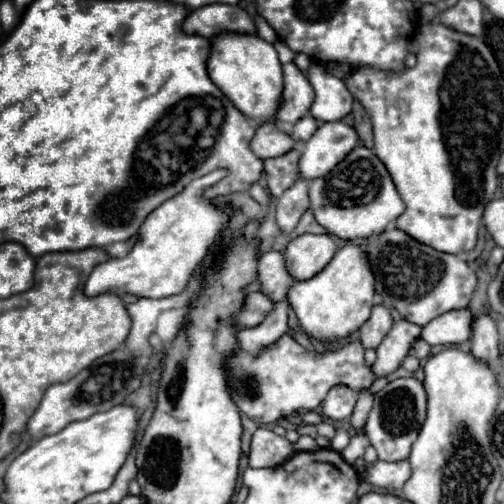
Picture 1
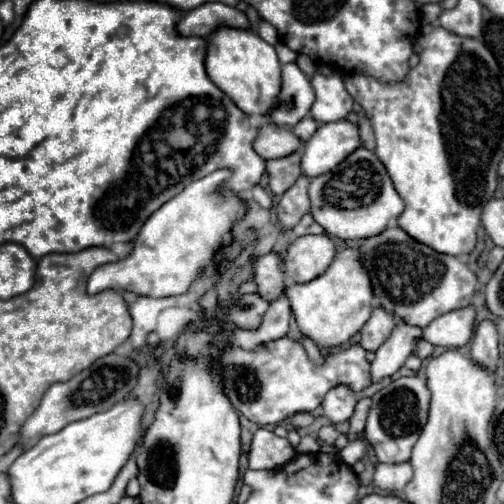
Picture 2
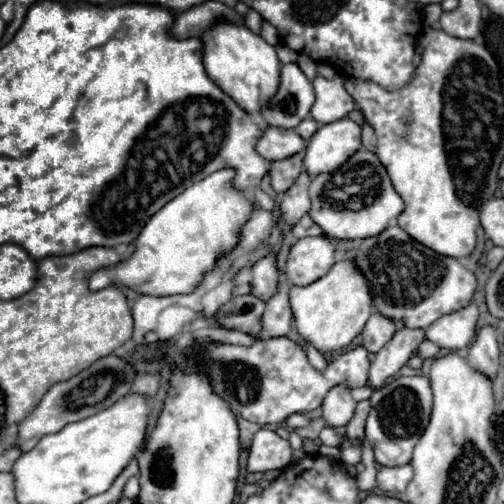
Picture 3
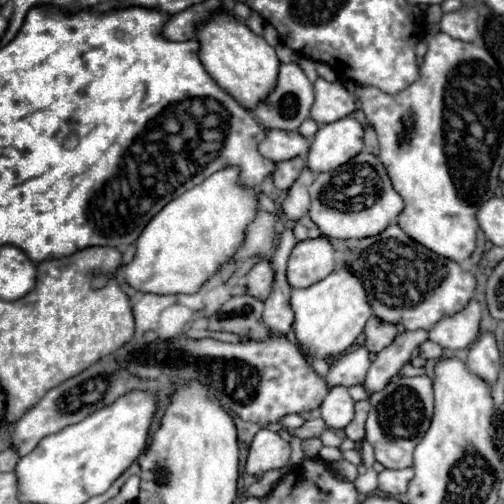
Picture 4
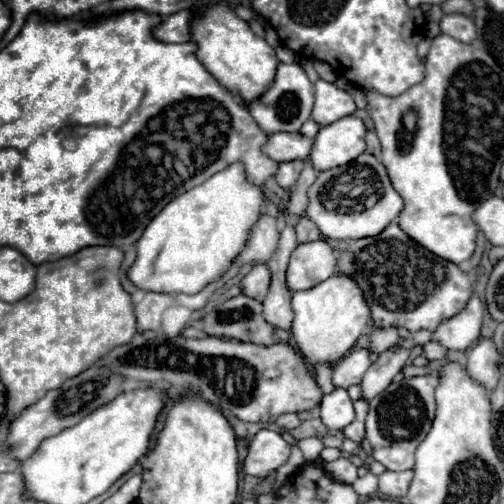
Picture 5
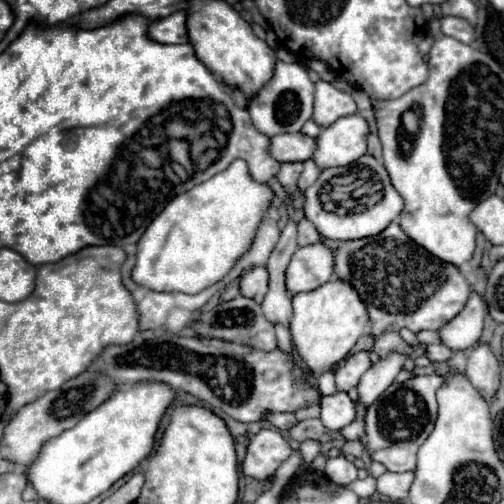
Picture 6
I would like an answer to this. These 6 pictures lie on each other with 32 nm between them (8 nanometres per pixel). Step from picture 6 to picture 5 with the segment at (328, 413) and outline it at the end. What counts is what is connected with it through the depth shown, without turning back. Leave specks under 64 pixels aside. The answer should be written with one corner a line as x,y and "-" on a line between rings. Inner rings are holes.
336,388
334,392
326,394
322,404
322,422
328,430
342,430
354,420
354,406
344,388

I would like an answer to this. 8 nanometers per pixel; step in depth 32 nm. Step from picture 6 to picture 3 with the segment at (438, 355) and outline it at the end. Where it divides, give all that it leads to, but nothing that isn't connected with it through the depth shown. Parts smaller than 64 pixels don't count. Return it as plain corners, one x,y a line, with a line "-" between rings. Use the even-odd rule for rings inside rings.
424,340
420,346
418,346
418,350
416,350
416,354
420,356
420,358
436,358
438,356
438,346
436,344
432,344
430,340

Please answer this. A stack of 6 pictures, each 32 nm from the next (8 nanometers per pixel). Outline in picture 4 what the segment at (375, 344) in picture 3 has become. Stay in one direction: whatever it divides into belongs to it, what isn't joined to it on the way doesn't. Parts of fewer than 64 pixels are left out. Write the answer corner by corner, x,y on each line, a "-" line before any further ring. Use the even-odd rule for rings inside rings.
372,316
364,328
366,348
370,352
380,352
396,338
396,334
398,334
398,328
394,324
384,324
382,320
376,320
376,316

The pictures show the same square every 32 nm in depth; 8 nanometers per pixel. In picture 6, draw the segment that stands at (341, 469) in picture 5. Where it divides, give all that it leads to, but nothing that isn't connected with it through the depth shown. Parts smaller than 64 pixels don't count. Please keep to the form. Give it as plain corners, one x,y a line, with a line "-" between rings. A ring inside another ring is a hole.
338,456
338,458
332,458
326,462
326,470
324,474
328,476
328,480
332,480
334,484
340,484
340,486
348,486
350,482
356,480
356,466
346,460
344,456

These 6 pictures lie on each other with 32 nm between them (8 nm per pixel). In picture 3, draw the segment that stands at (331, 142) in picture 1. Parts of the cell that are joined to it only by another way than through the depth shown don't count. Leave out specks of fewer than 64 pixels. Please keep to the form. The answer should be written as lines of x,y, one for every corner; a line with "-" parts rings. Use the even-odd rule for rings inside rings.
350,118
324,124
308,140
304,154
304,170
310,176
336,170
354,152
362,148
360,126

